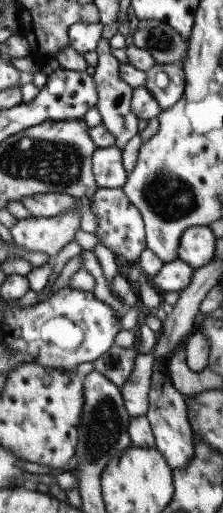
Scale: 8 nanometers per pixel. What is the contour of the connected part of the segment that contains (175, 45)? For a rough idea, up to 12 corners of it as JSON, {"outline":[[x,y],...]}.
{"outline":[[151,18],[137,22],[132,44],[156,64],[181,65],[188,39]]}

